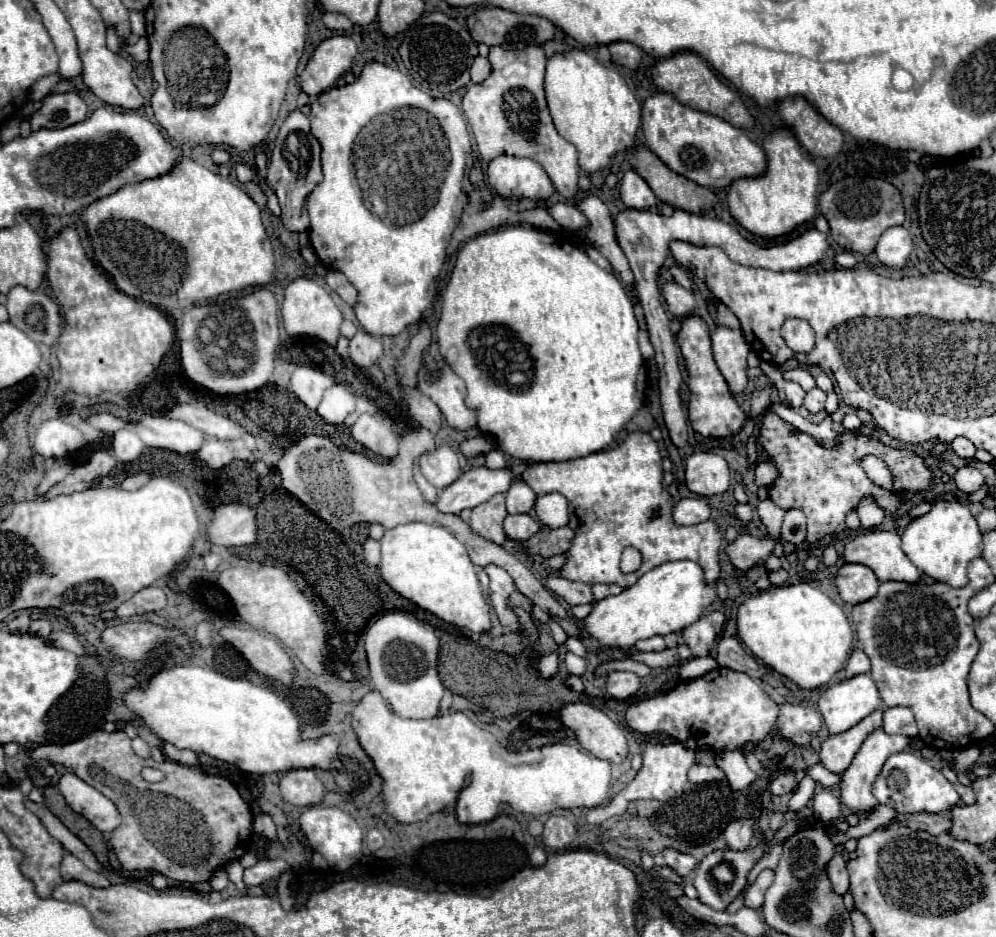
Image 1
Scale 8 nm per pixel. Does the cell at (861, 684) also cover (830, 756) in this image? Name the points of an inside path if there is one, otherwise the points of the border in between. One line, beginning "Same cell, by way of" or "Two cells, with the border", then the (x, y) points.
Two cells, with the border (830, 734), (837, 735), (838, 733), (848, 731), (848, 729), (860, 723), (864, 717), (882, 707)

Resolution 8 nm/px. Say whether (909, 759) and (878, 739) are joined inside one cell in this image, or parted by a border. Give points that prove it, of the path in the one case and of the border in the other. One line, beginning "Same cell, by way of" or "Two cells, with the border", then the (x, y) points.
Two cells, with the border (879, 804), (872, 793), (872, 787), (886, 759), (894, 753), (900, 753), (900, 751), (904, 751), (907, 748), (912, 748)

